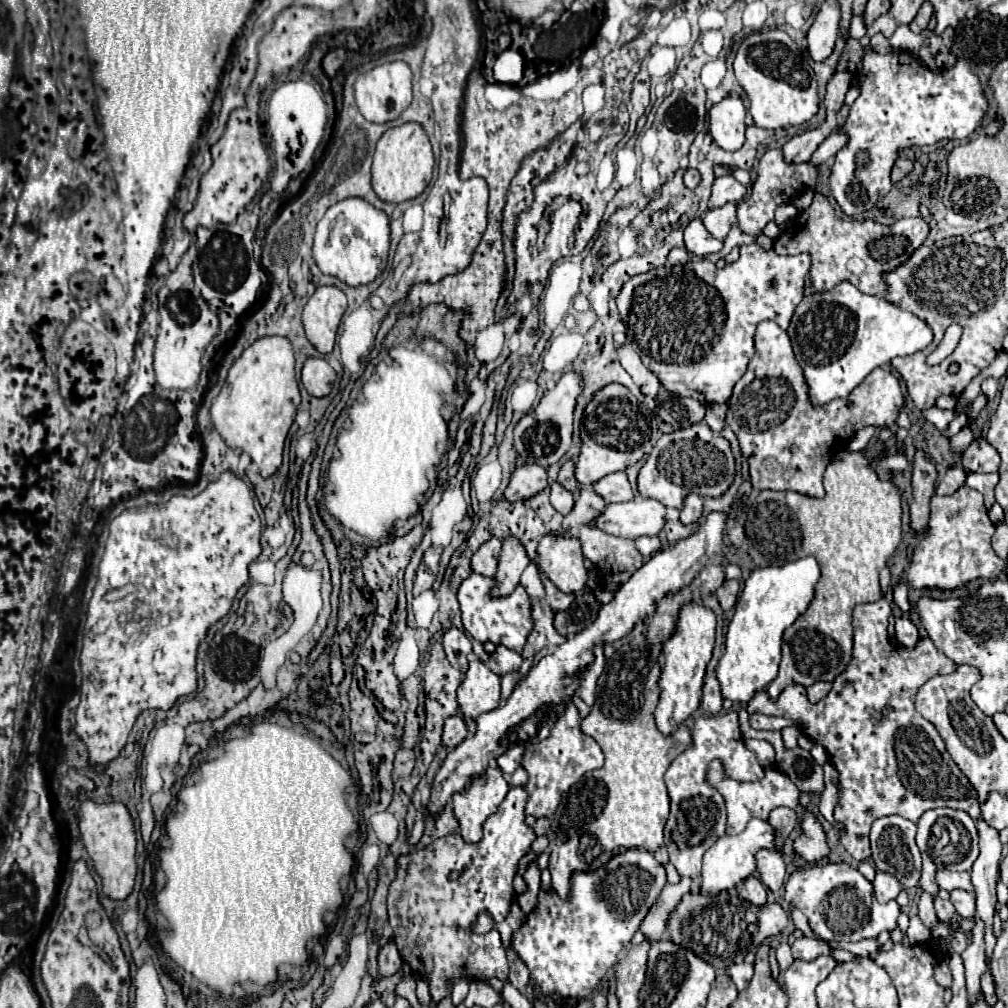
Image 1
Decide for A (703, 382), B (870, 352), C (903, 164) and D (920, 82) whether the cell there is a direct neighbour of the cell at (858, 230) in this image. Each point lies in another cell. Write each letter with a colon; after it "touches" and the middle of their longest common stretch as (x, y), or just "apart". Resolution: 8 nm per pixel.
A: touches (796, 254)
B: touches (852, 285)
C: apart
D: touches (854, 217)

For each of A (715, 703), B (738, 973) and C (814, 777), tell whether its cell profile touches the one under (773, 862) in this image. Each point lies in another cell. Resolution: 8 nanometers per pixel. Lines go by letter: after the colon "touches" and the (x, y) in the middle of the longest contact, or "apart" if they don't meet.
A: apart
B: apart
C: apart

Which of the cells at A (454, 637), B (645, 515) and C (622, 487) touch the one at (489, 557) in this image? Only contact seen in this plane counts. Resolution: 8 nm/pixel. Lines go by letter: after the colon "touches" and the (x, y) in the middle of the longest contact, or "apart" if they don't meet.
A: apart
B: apart
C: apart

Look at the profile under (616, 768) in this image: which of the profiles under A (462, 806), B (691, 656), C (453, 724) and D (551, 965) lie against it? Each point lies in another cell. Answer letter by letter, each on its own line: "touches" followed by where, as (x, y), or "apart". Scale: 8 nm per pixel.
A: apart
B: touches (656, 706)
C: apart
D: touches (596, 868)

